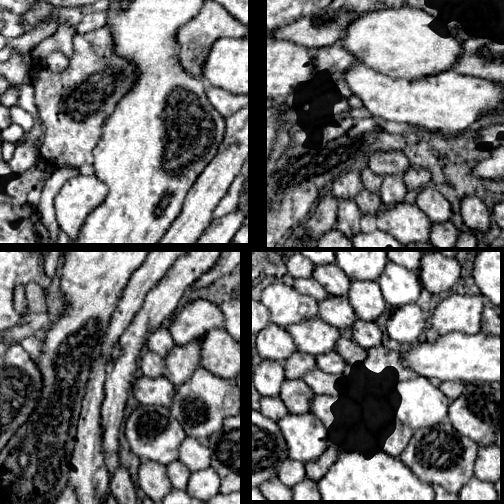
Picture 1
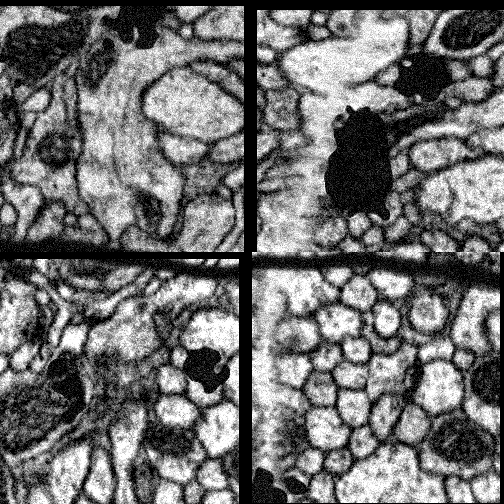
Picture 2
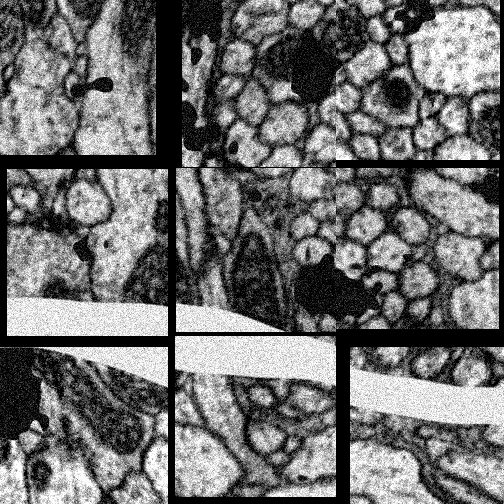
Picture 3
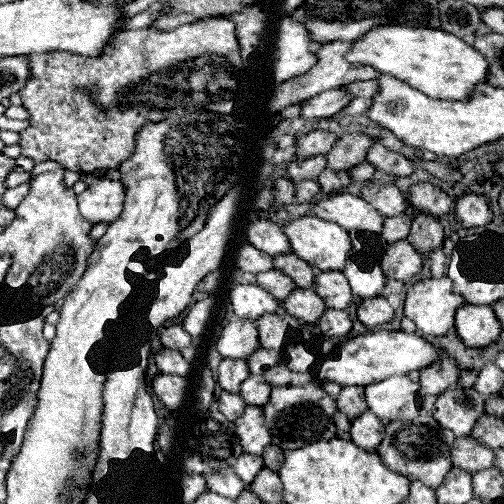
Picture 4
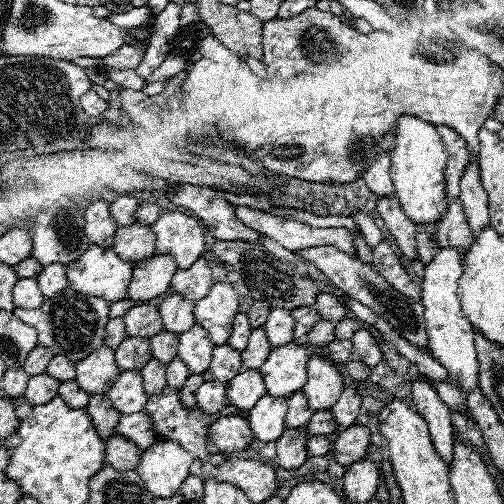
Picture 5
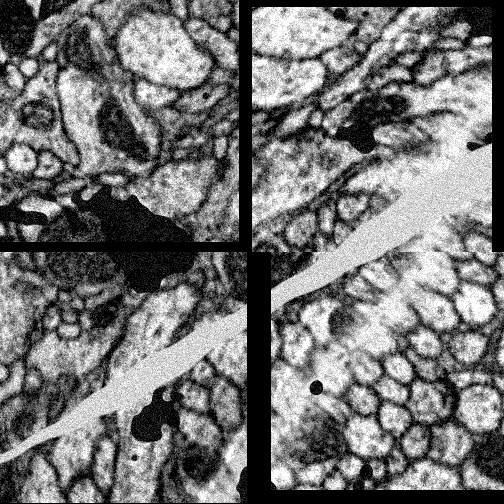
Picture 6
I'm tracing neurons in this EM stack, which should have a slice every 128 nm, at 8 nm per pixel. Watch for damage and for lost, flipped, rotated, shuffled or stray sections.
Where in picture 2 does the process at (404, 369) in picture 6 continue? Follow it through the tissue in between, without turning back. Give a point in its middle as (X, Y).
(358, 351)

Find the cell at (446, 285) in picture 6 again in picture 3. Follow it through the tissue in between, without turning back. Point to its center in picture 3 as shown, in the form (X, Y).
(340, 262)

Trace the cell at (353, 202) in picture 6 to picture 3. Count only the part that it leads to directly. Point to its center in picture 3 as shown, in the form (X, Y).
(311, 400)

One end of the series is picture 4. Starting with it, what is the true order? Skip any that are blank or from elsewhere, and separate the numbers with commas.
4, 3, 1, 5, 2, 6

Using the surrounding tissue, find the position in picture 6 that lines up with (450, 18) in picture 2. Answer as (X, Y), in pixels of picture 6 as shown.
(416, 11)

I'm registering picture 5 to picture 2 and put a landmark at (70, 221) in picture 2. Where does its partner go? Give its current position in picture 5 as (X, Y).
(256, 76)

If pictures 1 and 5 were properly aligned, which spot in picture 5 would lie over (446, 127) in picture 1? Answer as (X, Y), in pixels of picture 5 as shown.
(429, 383)

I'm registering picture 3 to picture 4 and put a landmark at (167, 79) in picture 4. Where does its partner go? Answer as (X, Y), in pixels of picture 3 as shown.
(74, 393)

